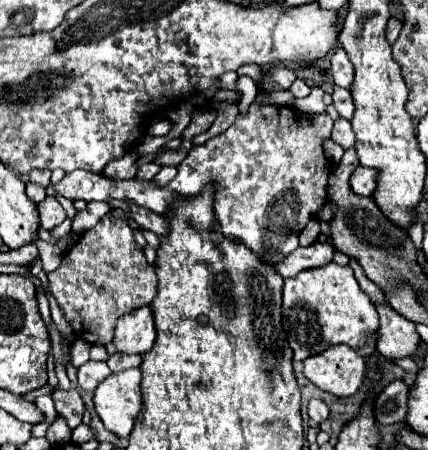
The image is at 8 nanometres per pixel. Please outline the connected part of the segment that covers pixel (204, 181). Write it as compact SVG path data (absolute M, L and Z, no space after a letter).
M259 101L251 103L249 113L243 117L239 115L237 121L221 135L209 139L207 143L193 147L185 161L179 165L175 179L171 179L167 185L159 185L155 181L139 181L139 179L111 179L99 173L91 173L85 169L79 169L75 173L67 173L59 183L53 185L53 189L63 195L69 201L83 199L83 201L127 201L133 205L139 205L143 209L149 209L157 215L169 217L173 209L175 197L197 197L201 195L205 185L215 187L215 219L217 227L225 237L241 241L247 249L251 249L261 261L269 265L277 265L283 261L289 253L297 249L297 235L303 231L303 227L315 217L315 213L325 205L327 201L327 179L333 169L331 161L327 161L323 153L323 139L331 135L333 119L329 115L315 115L315 119L309 123L307 113L301 113L297 109L279 107L279 105L259 105Z

